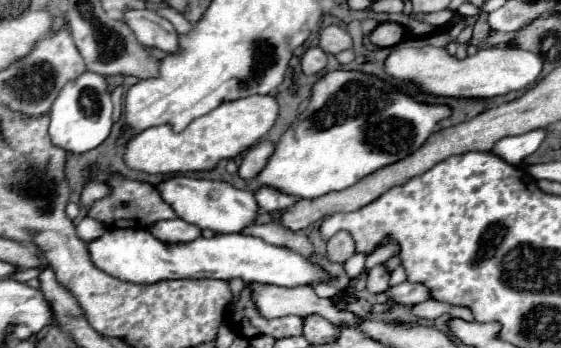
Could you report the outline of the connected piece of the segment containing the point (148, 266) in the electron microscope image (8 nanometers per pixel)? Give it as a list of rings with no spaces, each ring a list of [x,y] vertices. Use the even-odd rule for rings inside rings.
[[[110,228],[102,236],[88,242],[88,252],[96,268],[114,278],[152,284],[172,278],[240,278],[244,282],[262,282],[276,286],[314,286],[322,278],[322,270],[298,252],[284,246],[270,246],[260,238],[242,234],[218,234],[214,238],[196,238],[192,242],[164,242],[148,230]]]

